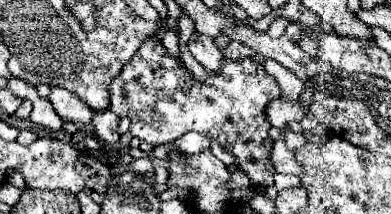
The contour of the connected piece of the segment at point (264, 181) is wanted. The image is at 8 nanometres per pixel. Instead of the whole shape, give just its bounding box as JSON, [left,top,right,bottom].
[109,41,281,185]

